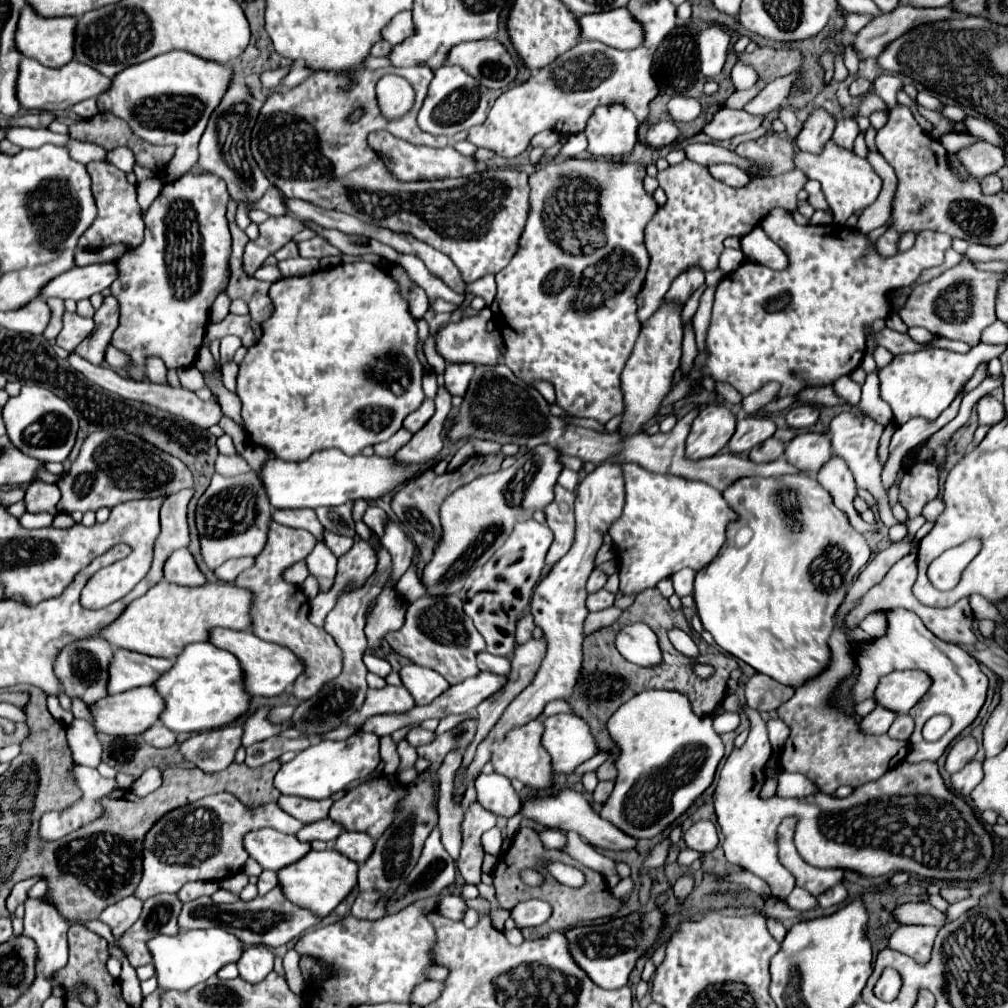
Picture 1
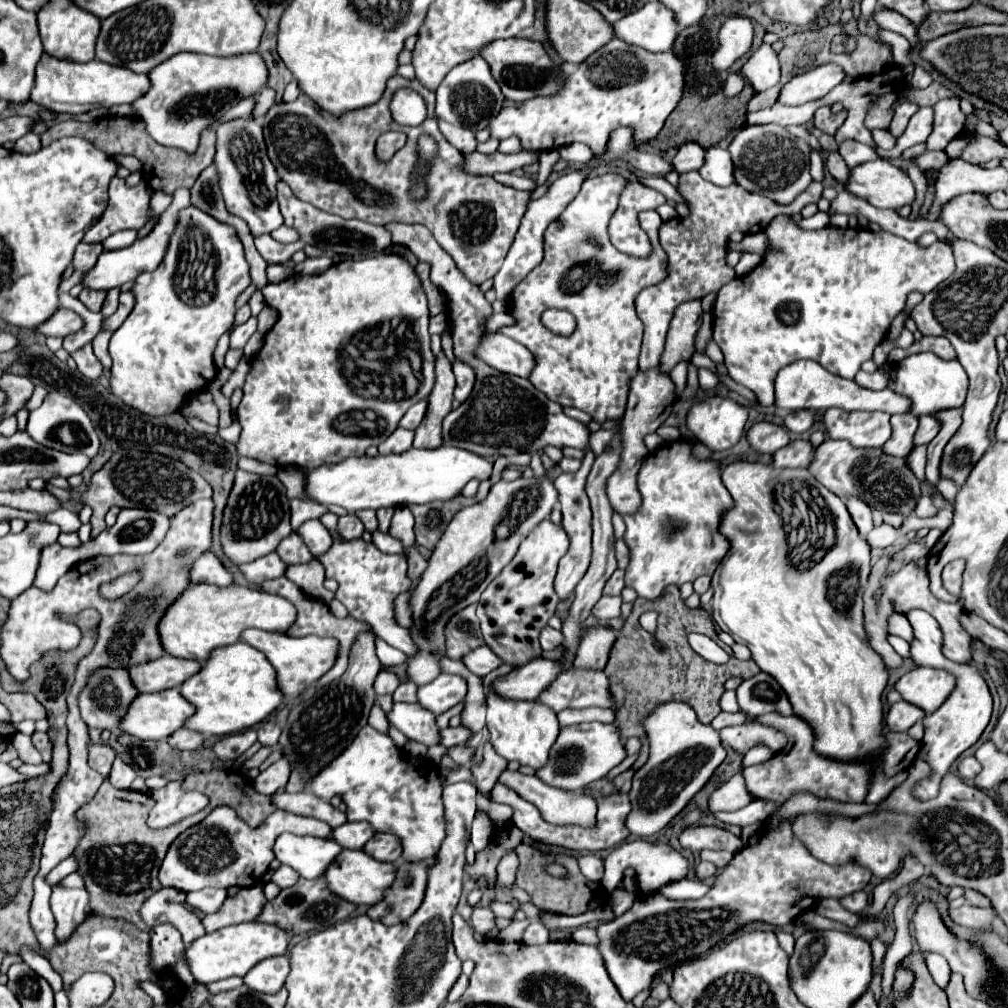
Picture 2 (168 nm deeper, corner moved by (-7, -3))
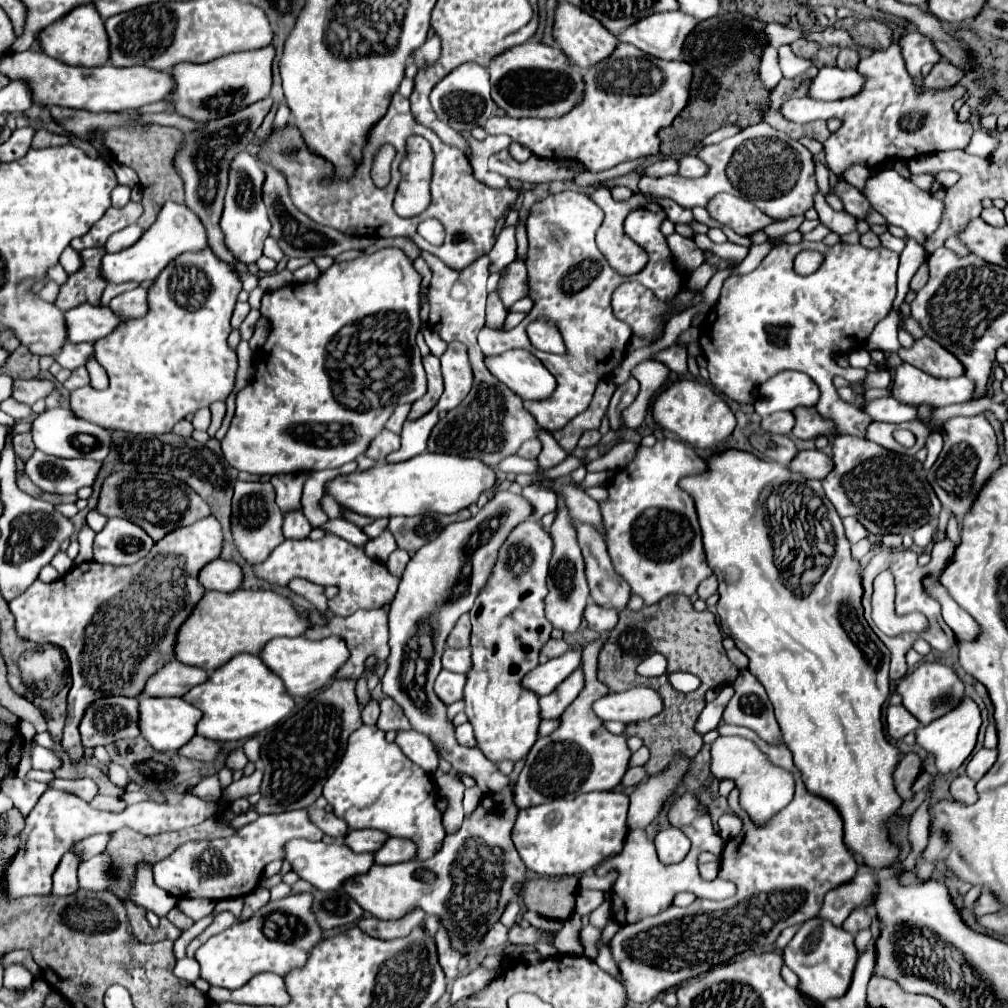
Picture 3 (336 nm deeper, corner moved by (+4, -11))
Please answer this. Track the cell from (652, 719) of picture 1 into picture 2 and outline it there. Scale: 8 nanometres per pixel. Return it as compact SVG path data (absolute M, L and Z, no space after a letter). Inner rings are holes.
M672 700L658 704L642 720L642 728L648 736L650 756L632 778L632 790L628 794L632 810L626 816L626 828L638 838L648 838L658 834L706 786L716 768L724 762L726 750L718 732L702 724L694 708L686 702Z

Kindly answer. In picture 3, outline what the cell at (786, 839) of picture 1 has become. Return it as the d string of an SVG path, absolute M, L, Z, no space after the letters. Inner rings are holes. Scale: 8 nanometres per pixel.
M721 724L717 730L721 736L743 736L743 738L755 742L757 748L767 756L767 760L771 764L791 772L795 778L795 798L791 800L791 804L787 808L783 808L783 812L779 812L779 816L775 816L775 820L771 820L771 824L767 824L767 828L755 828L755 824L743 812L743 808L739 808L737 788L731 790L729 806L731 806L733 814L737 814L741 818L743 830L727 842L725 850L721 854L719 878L735 880L737 894L733 898L727 898L721 902L697 898L687 908L671 906L665 912L661 912L659 916L651 916L647 920L641 920L639 924L629 924L629 926L619 928L619 932L611 940L611 952L613 952L613 958L615 958L623 978L625 978L623 986L627 988L627 998L633 1002L649 1002L649 1000L657 998L659 994L667 992L669 988L675 988L691 978L697 978L717 966L731 962L731 958L739 956L747 950L771 946L777 940L777 936L781 934L781 930L795 926L795 924L803 924L805 920L817 916L817 912L823 906L825 894L829 890L845 884L847 880L851 880L857 872L857 862L855 862L853 854L847 850L847 846L843 844L843 820L841 820L839 812L827 800L805 792L805 784L801 780L799 770L795 768L795 764L791 760L791 752L787 750L787 746L775 748L773 744L767 744L751 728L745 728L745 726Z

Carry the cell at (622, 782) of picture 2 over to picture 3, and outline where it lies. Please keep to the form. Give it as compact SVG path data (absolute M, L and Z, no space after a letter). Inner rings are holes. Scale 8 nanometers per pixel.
M635 766L635 768L629 768L629 772L627 772L627 776L623 778L623 786L627 788L627 786L635 786L635 784L639 784L641 780L645 780L647 778L647 772L645 772L645 768L643 766Z

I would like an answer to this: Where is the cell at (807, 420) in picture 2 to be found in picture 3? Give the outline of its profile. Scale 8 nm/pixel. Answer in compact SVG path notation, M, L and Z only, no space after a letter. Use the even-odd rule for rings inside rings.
M775 412L775 414L771 414L771 416L765 416L763 420L761 420L761 428L763 430L767 430L767 432L771 432L771 434L791 434L791 428L793 428L793 424L795 424L795 418L793 418L793 414L791 412Z

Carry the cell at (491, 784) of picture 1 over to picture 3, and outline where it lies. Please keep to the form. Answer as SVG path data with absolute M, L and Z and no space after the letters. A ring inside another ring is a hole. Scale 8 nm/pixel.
M591 792L575 800L553 800L519 812L513 826L513 842L521 860L539 876L581 876L609 856L623 850L627 838L627 808L625 792Z

